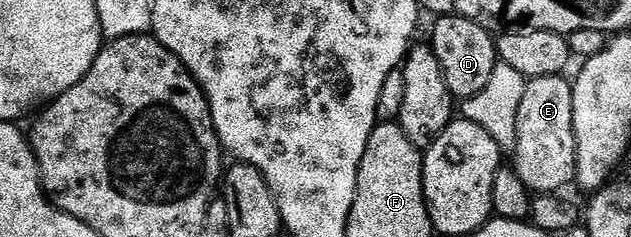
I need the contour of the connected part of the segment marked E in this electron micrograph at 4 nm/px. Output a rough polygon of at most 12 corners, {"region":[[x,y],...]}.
{"region":[[526,82],[515,169],[533,193],[577,178],[573,85]]}

